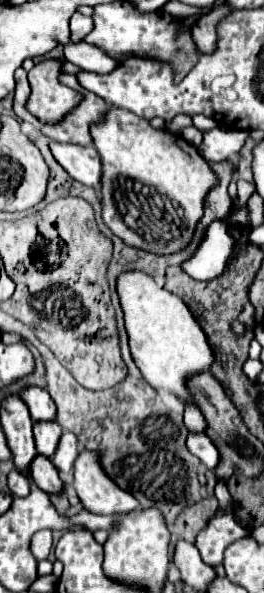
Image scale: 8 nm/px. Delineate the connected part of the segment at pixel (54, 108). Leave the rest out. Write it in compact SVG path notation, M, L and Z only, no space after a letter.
M44 60L28 72L28 82L32 86L28 108L40 120L60 120L78 100L82 100L80 92L58 84L60 66L62 62Z

